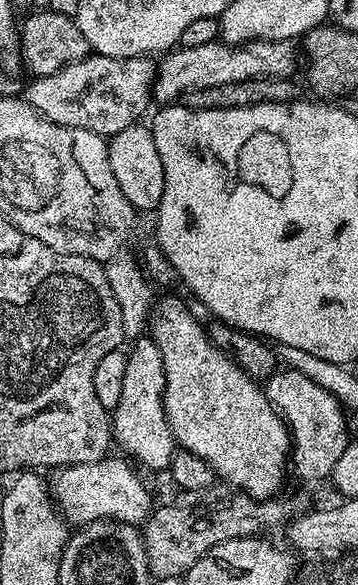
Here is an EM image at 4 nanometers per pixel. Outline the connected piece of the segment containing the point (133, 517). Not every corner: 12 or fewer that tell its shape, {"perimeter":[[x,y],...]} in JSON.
{"perimeter":[[121,457],[63,466],[48,489],[67,523],[142,524],[150,490]]}

